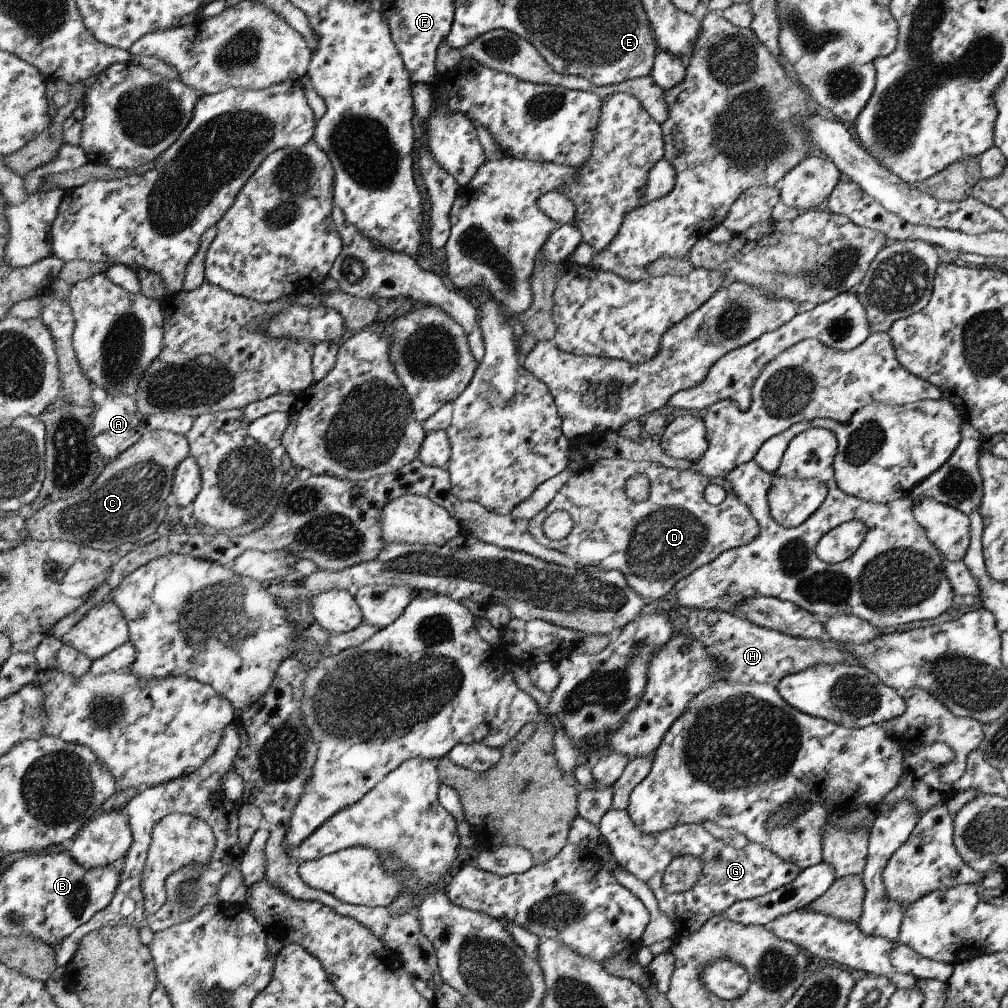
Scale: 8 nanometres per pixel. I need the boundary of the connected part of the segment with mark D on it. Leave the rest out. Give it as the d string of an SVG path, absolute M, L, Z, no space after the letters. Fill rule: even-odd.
M599 459L594 461L593 463L588 462L586 466L579 468L575 471L569 478L567 482L555 492L555 496L549 503L546 508L543 510L539 510L537 514L533 518L530 518L527 521L527 530L529 530L529 536L537 542L537 544L541 544L545 548L552 548L553 550L557 550L565 554L565 556L569 556L571 560L574 562L576 566L585 566L585 567L597 567L603 570L611 570L615 569L621 572L622 575L625 576L626 582L630 585L630 587L637 593L639 596L645 598L647 597L649 600L654 600L654 602L661 598L661 596L665 596L670 590L674 589L674 586L677 585L677 582L681 581L682 578L689 576L689 574L693 573L695 569L699 569L703 565L707 565L709 562L714 561L715 558L719 557L719 554L722 554L725 550L731 549L737 546L741 546L743 544L749 544L751 540L754 540L755 537L758 536L760 532L759 522L757 522L754 516L751 516L749 508L743 504L743 502L739 502L739 498L735 496L735 492L731 490L731 486L729 486L729 482L727 479L718 479L709 477L706 475L699 474L695 472L693 469L670 469L664 467L662 464L659 464L655 461L630 461L625 459ZM633 474L643 474L647 480L649 480L649 494L647 498L643 500L643 502L631 502L625 494L623 494L623 484L625 484L625 480L629 478L629 476L633 476ZM709 484L717 484L723 488L725 491L725 500L717 505L708 504L703 499L703 490L705 490L705 486L709 486ZM557 510L561 510L561 512L567 512L569 514L569 518L571 518L572 526L571 530L569 530L569 534L565 538L561 538L561 540L553 541L549 540L543 534L541 530L541 524L543 524L543 520L549 516L552 512L557 512Z

